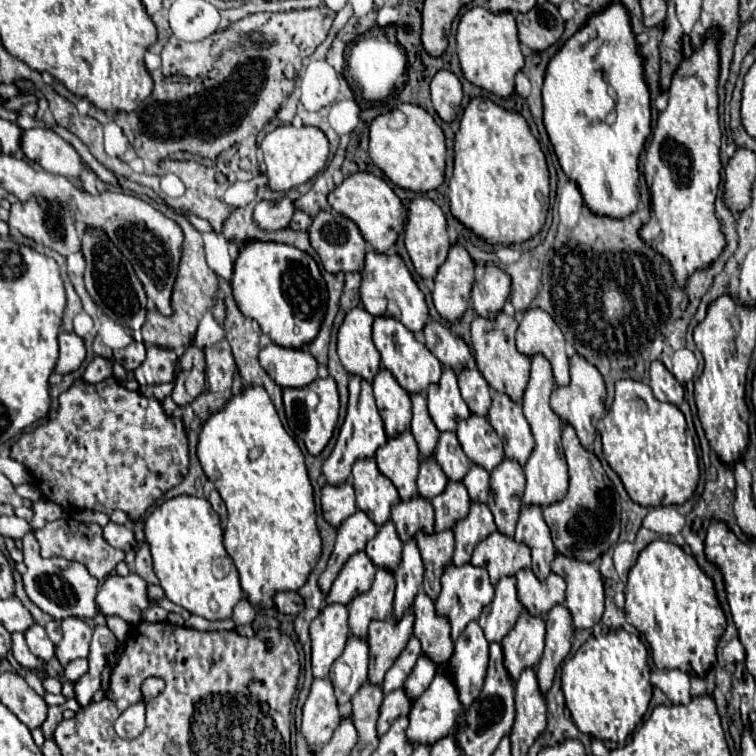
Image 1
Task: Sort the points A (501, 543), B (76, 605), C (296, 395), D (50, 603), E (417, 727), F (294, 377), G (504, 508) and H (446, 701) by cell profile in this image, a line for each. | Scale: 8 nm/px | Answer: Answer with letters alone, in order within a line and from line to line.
A
B D
C
E H
F
G

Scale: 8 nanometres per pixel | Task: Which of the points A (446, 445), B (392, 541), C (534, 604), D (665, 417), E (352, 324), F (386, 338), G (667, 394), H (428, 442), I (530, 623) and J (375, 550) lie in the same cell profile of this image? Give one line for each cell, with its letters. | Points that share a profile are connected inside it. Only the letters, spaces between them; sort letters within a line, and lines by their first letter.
A
B J
C
D
E
F
G
H
I

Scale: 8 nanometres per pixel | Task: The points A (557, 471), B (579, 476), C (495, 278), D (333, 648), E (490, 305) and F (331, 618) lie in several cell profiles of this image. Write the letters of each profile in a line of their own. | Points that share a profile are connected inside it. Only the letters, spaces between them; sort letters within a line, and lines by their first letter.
A
B
C E
D F

